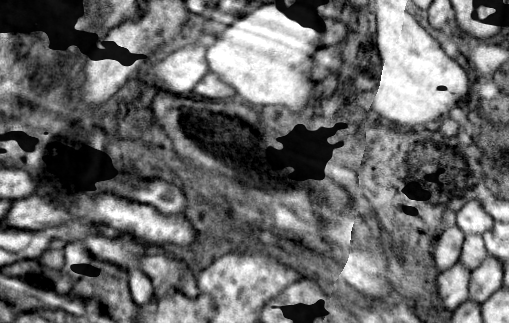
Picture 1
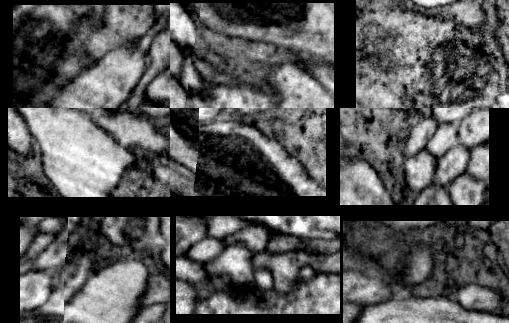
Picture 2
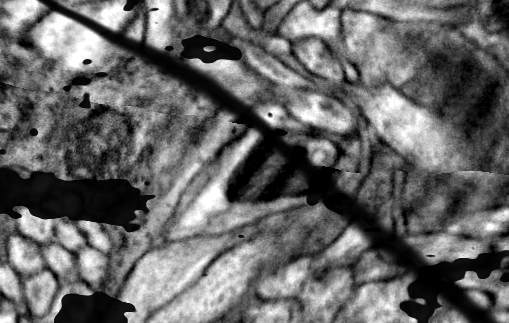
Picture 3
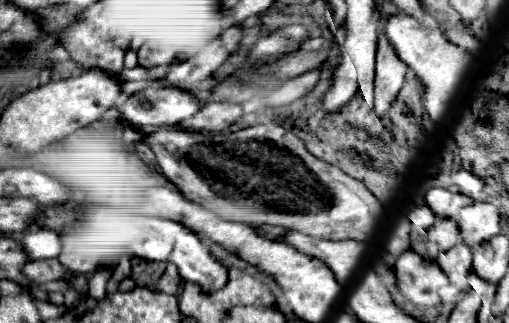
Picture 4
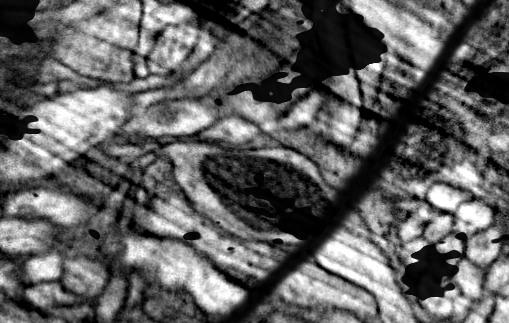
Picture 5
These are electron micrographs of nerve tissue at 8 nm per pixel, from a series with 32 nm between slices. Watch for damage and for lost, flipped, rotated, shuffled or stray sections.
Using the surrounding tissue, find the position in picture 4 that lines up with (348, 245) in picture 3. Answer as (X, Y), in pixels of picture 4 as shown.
(195, 262)

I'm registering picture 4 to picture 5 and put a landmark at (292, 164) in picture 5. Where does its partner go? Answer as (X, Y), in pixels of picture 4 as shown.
(273, 139)

